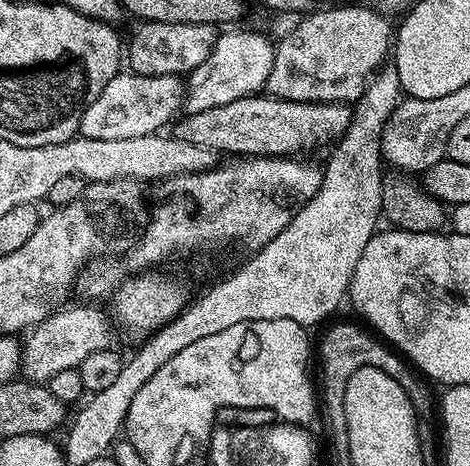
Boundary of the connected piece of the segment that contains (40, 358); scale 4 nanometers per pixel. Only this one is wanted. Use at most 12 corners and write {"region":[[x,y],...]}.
{"region":[[67,305],[29,331],[27,381],[49,383],[111,349],[109,320]]}

